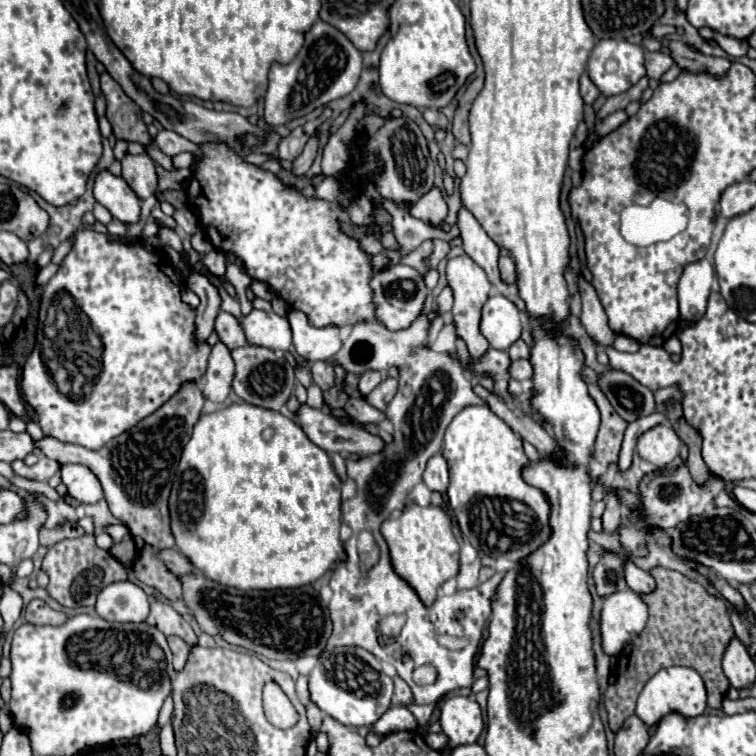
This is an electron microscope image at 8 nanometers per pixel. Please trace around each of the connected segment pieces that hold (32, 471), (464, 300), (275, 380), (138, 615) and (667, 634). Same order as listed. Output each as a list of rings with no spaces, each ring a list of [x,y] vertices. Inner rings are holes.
[[[40,457],[40,461],[32,467],[24,465],[24,461],[14,461],[12,463],[12,469],[22,475],[22,477],[34,477],[34,479],[44,479],[44,477],[52,477],[56,471],[58,471],[58,463],[54,459],[48,459],[48,457]]]
[[[468,255],[454,257],[454,259],[448,261],[446,279],[448,279],[448,285],[450,285],[452,295],[454,295],[454,305],[452,305],[450,313],[452,313],[452,319],[454,319],[456,335],[466,343],[472,357],[480,357],[490,347],[488,341],[484,339],[484,335],[480,335],[480,311],[482,311],[482,305],[486,303],[486,299],[490,295],[492,285],[488,283],[488,277],[484,275],[484,269],[476,267],[476,263],[472,263],[472,259],[468,259]]]
[[[244,345],[232,351],[232,359],[236,363],[232,389],[240,399],[264,409],[272,409],[272,411],[280,411],[286,405],[294,389],[294,369],[282,355],[266,347]]]
[[[118,581],[104,587],[96,601],[96,613],[106,621],[140,623],[146,621],[150,611],[148,595],[132,581]]]
[[[656,567],[650,573],[656,579],[656,591],[650,595],[642,595],[648,605],[650,619],[638,639],[632,641],[630,649],[620,653],[616,667],[616,683],[610,685],[604,693],[608,723],[612,731],[618,731],[636,709],[636,699],[644,687],[644,683],[656,675],[660,669],[682,665],[692,667],[704,679],[708,701],[712,709],[720,709],[728,691],[728,679],[722,671],[722,657],[728,643],[734,637],[734,627],[730,621],[728,605],[716,595],[708,593],[700,583],[688,579],[686,575],[670,569]]]

